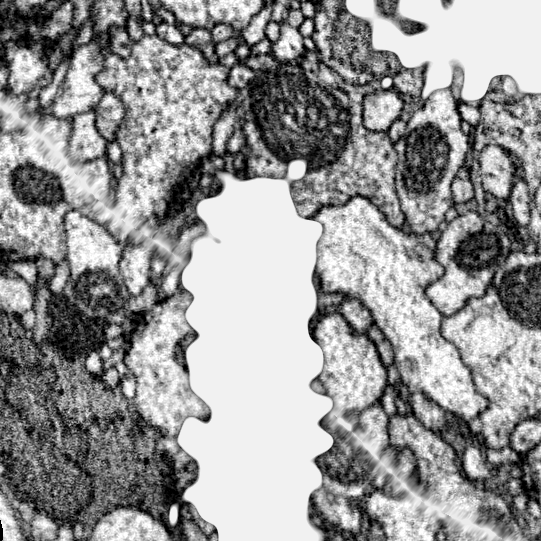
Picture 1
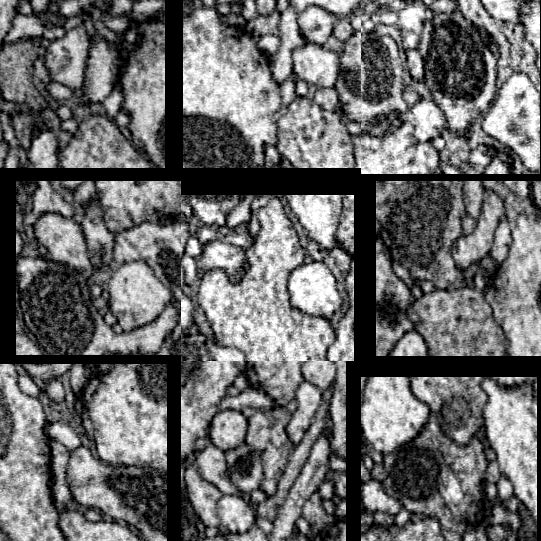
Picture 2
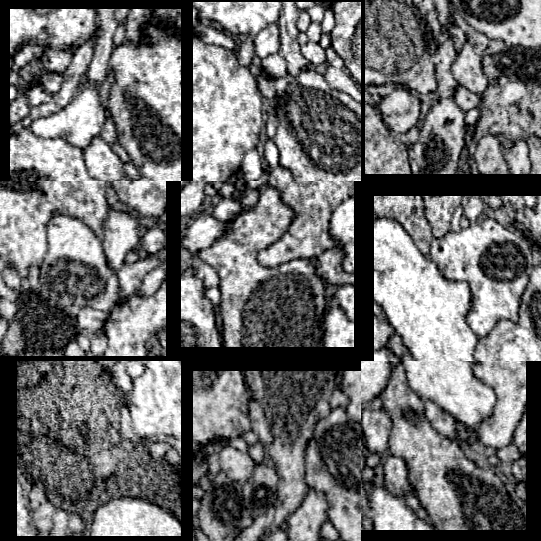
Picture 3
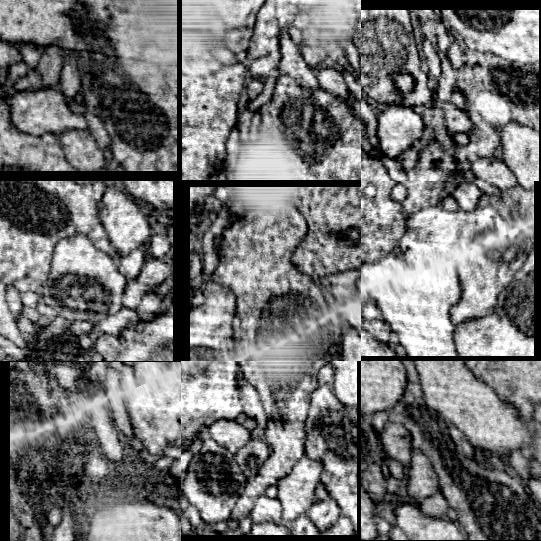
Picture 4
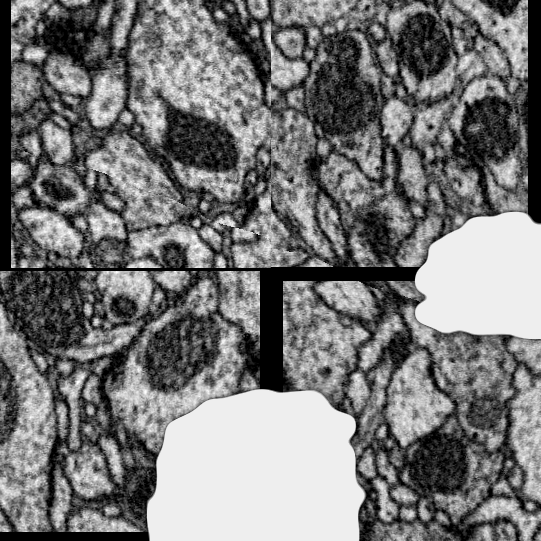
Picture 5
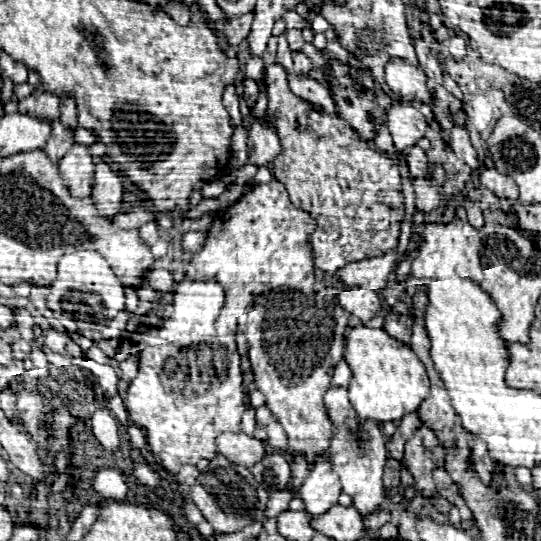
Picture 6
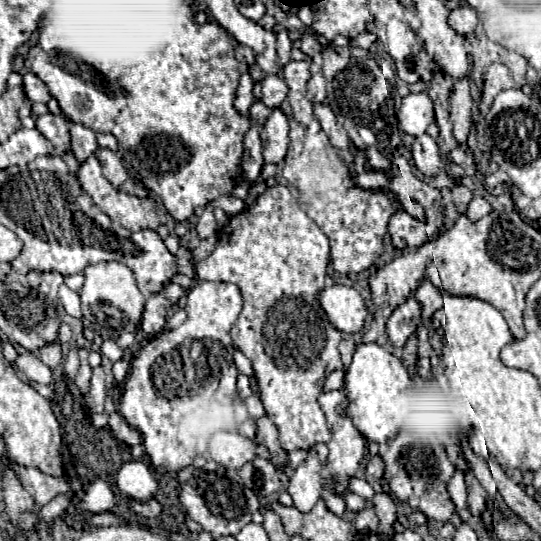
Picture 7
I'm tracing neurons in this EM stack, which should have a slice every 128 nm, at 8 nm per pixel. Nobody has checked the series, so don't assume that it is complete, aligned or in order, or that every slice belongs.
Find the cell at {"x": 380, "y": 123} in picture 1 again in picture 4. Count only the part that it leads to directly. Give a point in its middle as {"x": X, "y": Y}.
{"x": 400, "y": 127}

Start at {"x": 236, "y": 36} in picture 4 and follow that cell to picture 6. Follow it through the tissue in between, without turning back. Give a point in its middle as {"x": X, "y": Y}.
{"x": 238, "y": 29}

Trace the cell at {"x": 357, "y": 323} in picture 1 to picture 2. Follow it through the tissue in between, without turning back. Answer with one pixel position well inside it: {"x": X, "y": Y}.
{"x": 312, "y": 289}

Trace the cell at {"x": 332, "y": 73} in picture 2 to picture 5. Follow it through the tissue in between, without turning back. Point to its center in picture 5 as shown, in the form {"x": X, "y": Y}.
{"x": 280, "y": 73}

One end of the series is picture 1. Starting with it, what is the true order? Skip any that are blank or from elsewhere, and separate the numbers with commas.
1, 3, 4, 6, 7, 5, 2

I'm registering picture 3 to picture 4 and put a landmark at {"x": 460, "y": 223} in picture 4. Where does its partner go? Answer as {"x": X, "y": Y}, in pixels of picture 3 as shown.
{"x": 474, "y": 234}

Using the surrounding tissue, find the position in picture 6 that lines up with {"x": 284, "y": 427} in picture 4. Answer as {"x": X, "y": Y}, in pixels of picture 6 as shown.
{"x": 299, "y": 440}

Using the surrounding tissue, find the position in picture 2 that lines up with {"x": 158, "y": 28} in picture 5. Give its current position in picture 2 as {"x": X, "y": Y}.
{"x": 141, "y": 18}

